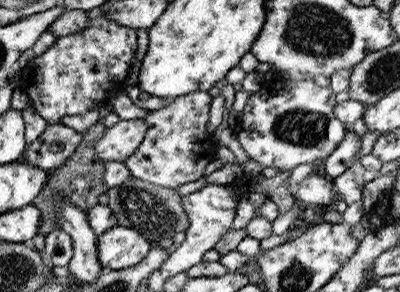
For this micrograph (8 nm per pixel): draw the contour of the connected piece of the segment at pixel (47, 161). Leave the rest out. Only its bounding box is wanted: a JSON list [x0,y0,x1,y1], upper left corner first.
[25,124,81,171]

